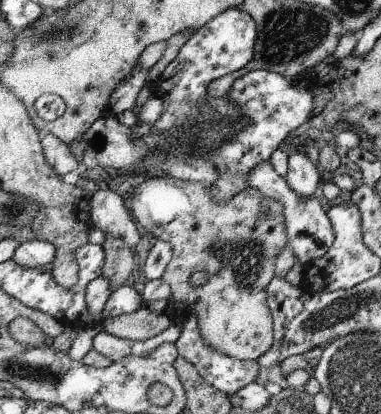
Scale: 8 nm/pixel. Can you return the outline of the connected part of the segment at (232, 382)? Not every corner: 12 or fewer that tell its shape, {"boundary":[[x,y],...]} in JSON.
{"boundary":[[194,313],[175,342],[177,353],[226,395],[256,381],[258,362],[209,349]]}

